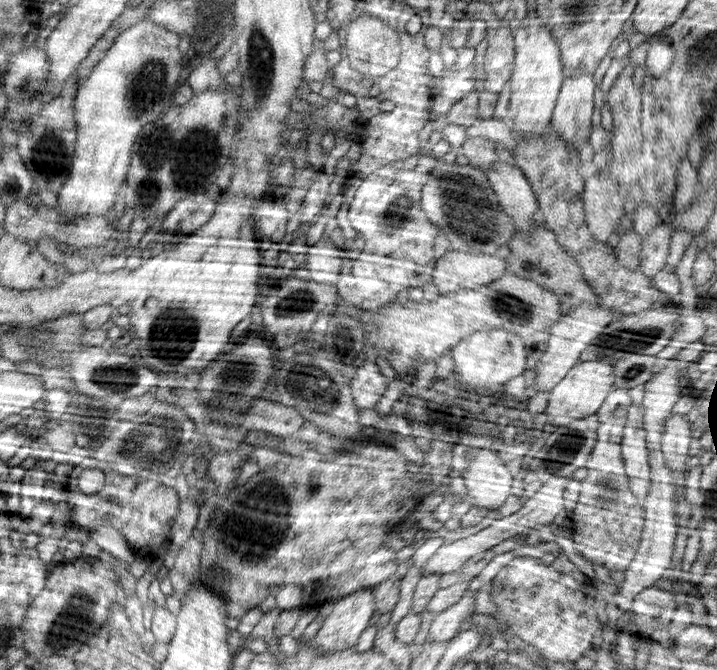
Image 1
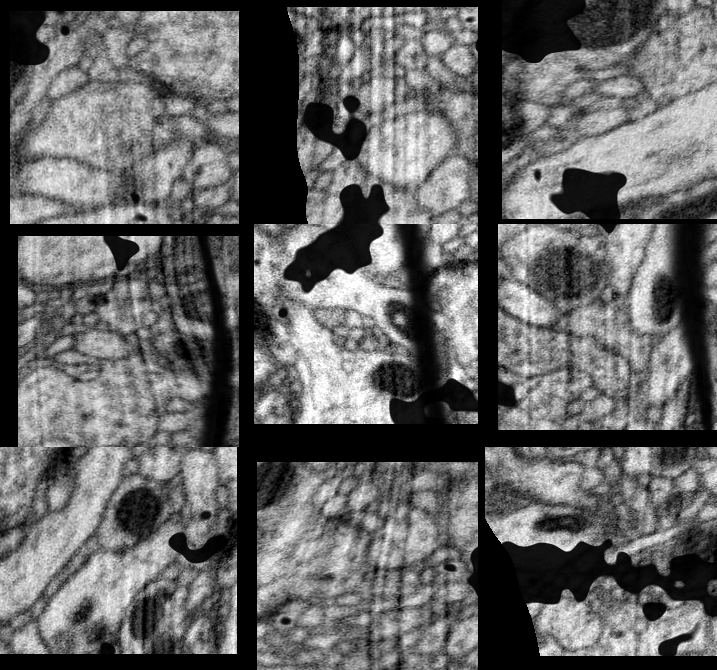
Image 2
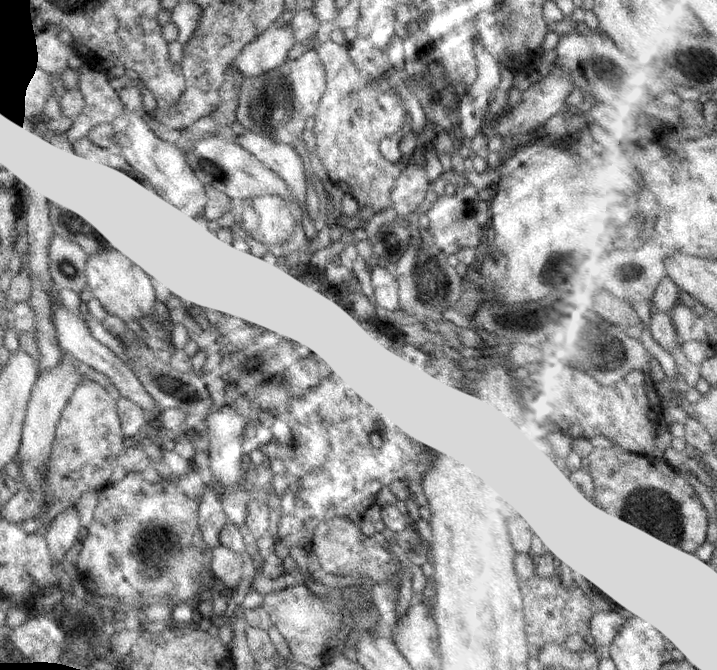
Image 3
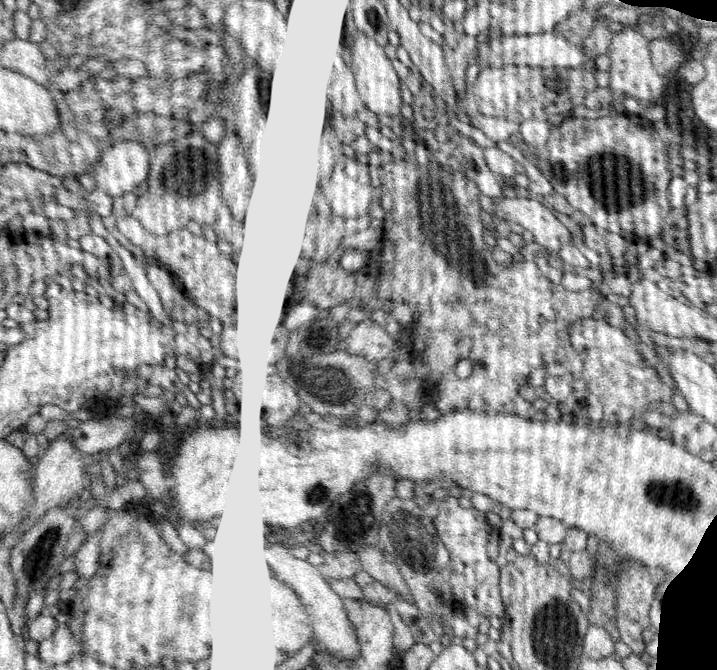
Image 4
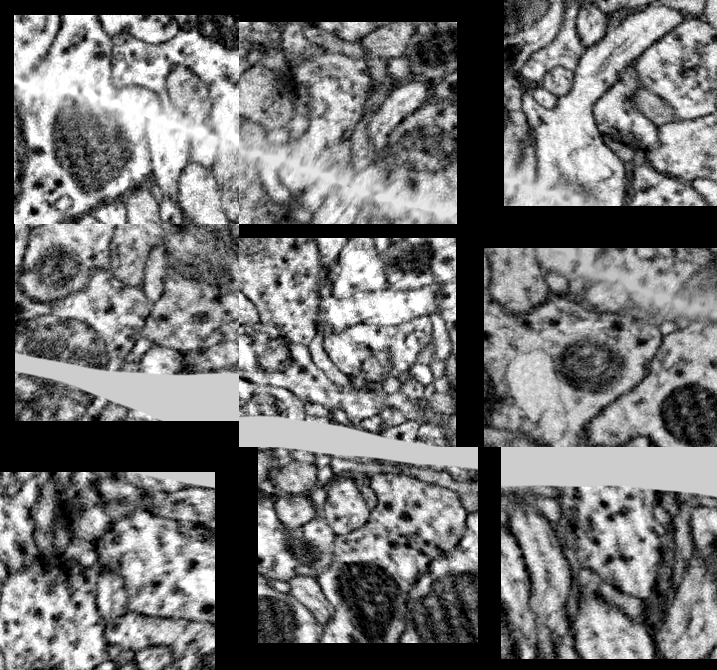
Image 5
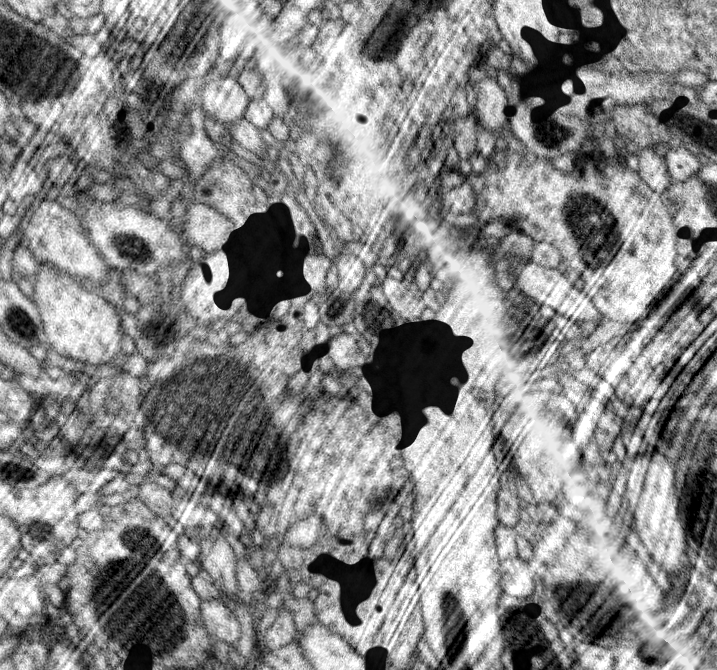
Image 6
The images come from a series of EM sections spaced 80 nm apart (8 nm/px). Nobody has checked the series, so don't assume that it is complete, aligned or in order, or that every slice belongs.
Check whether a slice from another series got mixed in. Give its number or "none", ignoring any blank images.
5

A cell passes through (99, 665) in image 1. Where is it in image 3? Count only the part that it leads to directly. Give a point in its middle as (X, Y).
(551, 611)

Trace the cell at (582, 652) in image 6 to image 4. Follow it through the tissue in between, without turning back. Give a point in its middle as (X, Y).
(597, 641)

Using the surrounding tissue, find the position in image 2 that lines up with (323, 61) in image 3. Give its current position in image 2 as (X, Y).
(507, 243)

